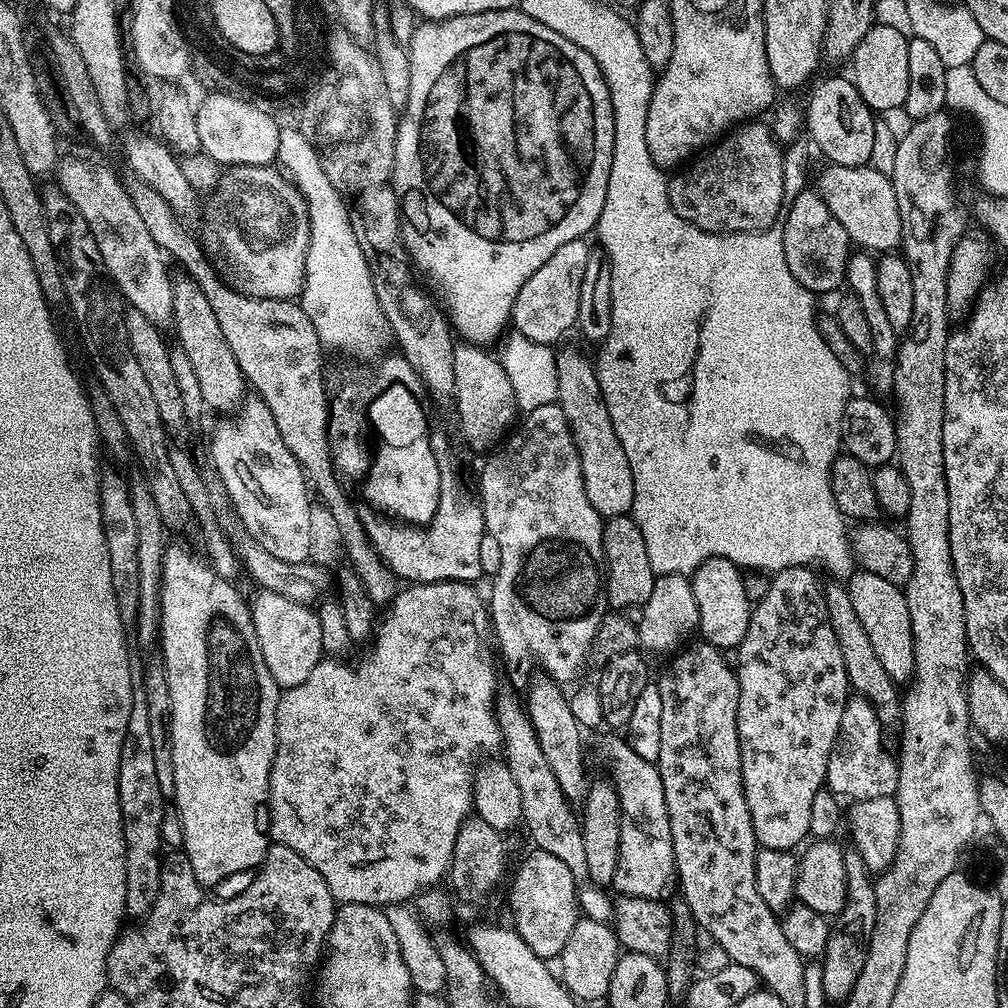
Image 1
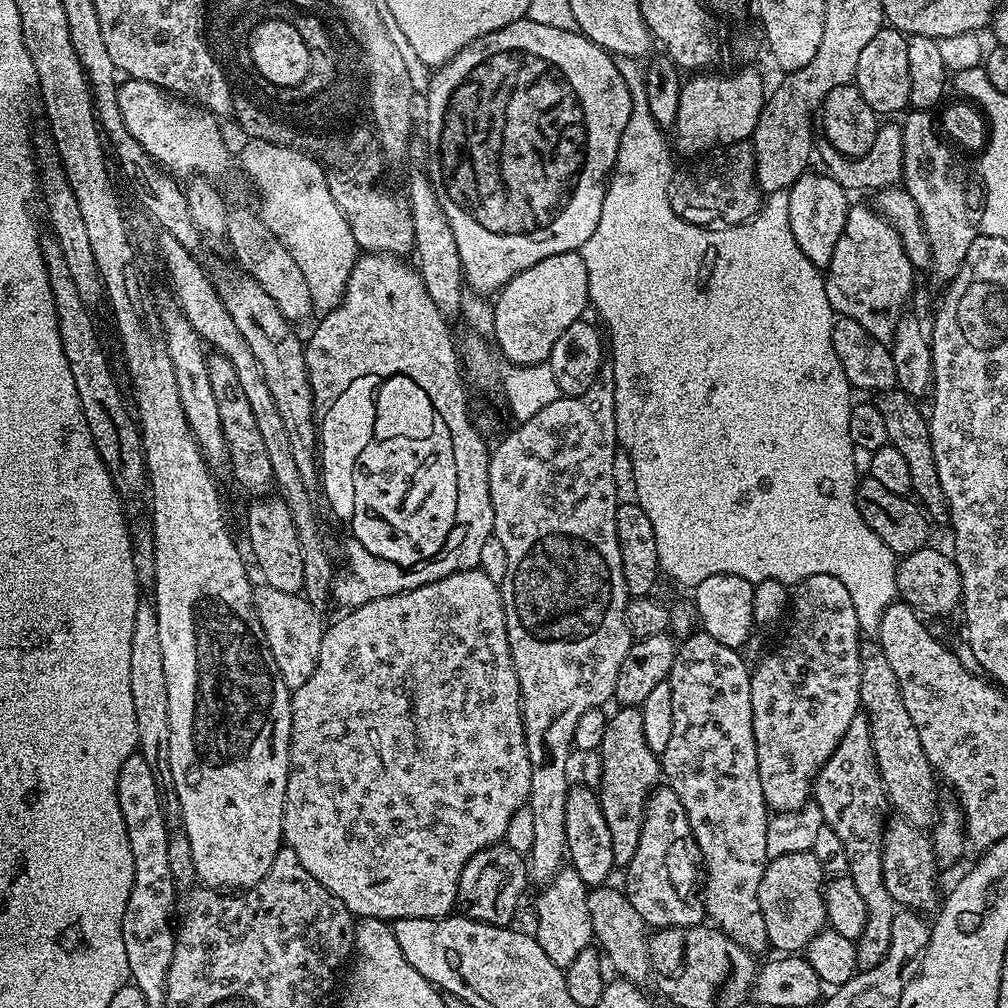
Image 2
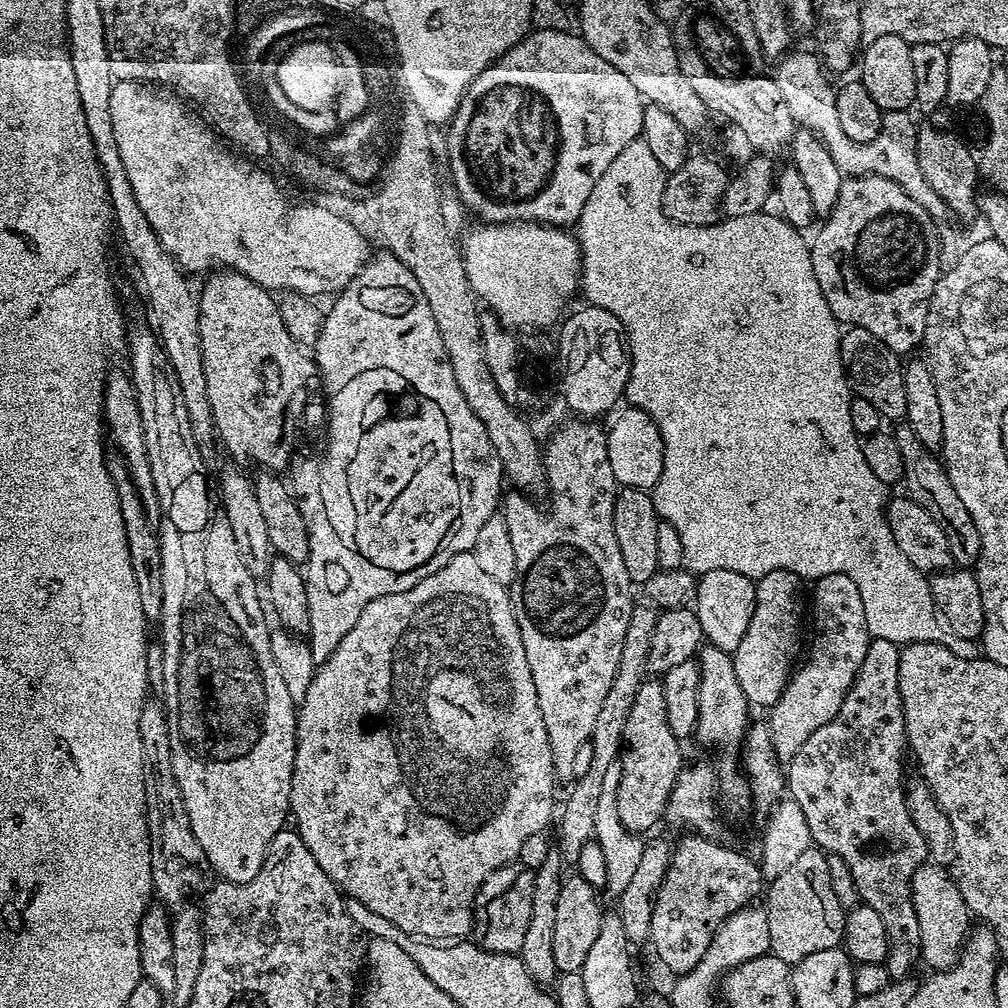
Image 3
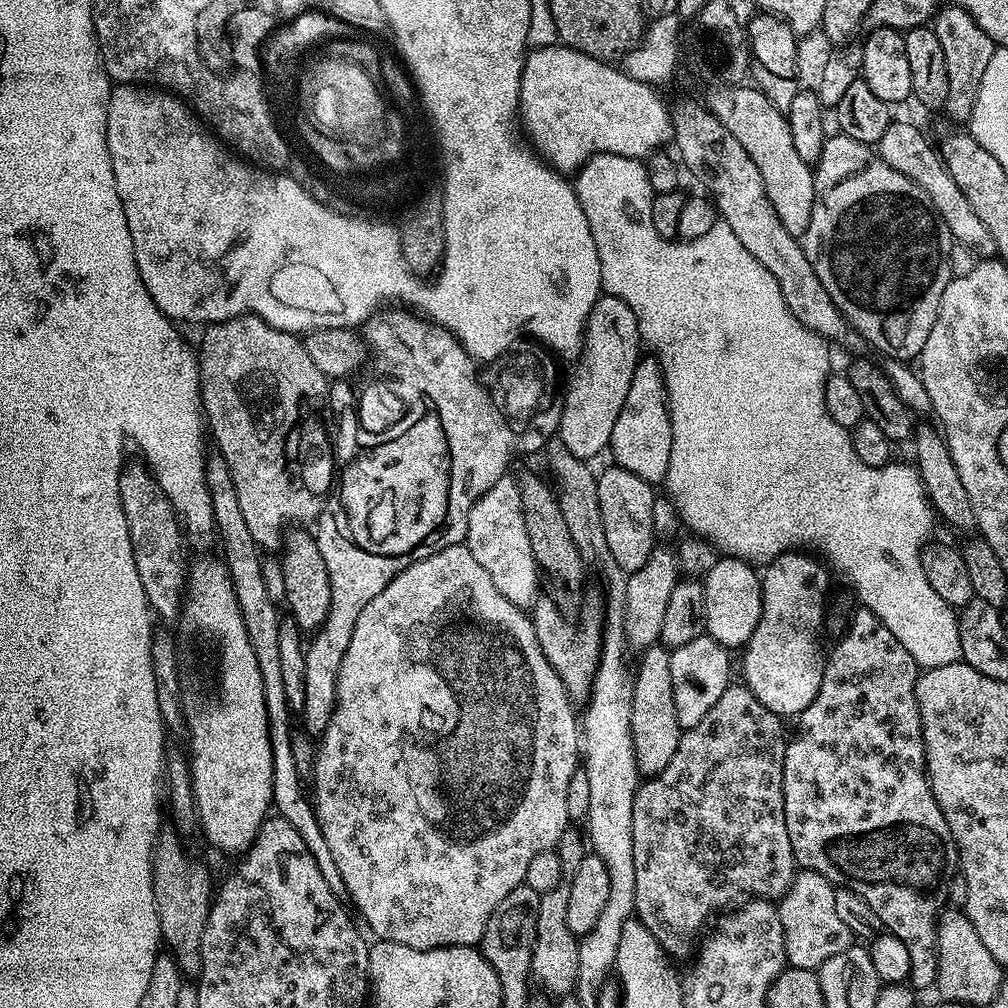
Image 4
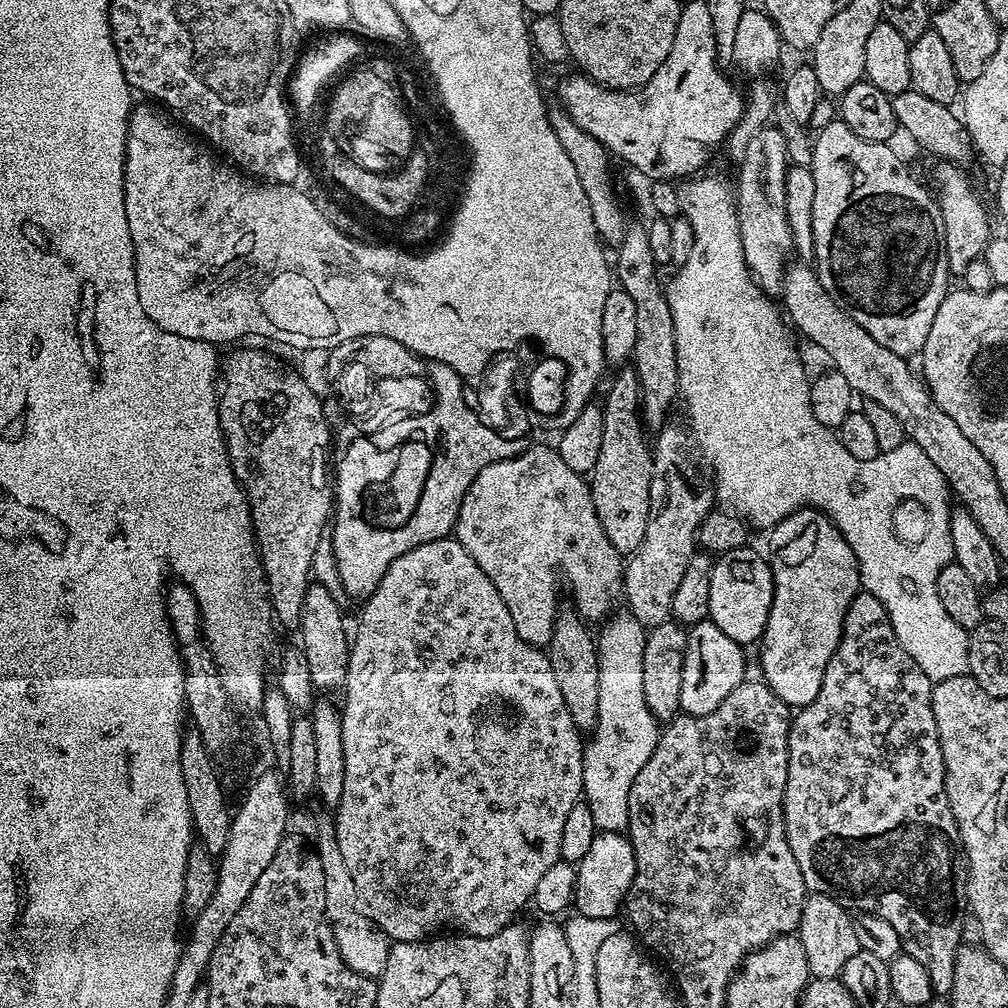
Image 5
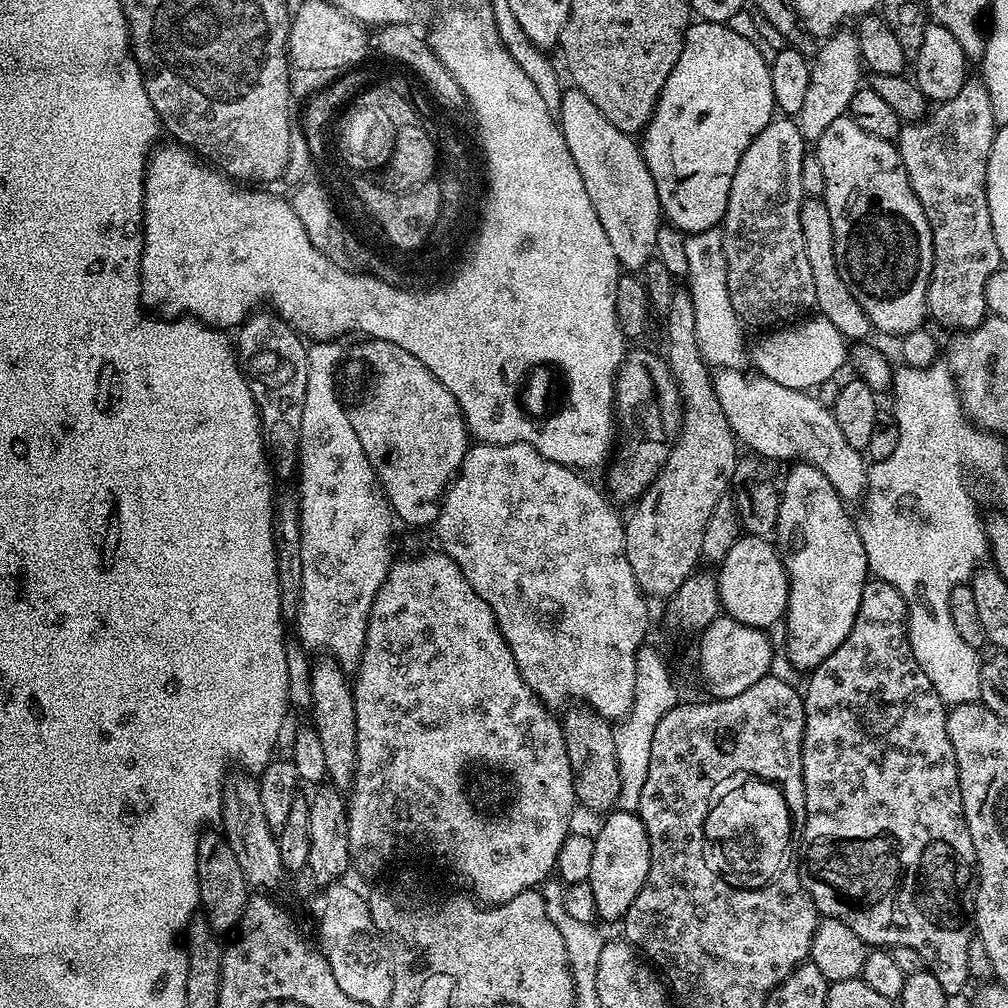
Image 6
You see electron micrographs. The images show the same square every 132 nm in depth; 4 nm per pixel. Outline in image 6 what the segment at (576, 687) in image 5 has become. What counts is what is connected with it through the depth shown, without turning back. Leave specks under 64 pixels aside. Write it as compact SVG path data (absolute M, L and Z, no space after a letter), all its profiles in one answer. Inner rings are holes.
M587 706L569 707L564 714L562 727L566 754L570 758L570 770L574 778L576 799L592 812L607 813L616 808L616 799L620 793L618 756L614 754L614 727L593 708Z

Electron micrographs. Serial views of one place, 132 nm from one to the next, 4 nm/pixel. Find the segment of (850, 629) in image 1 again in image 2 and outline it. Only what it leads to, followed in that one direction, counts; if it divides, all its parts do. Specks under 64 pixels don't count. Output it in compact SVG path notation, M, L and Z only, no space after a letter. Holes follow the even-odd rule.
M864 638L860 642L860 661L862 662L862 686L860 687L860 707L872 725L872 749L876 765L883 778L884 789L891 807L914 827L931 829L939 816L940 801L936 784L935 769L922 750L918 730L914 727L906 702L902 702L902 690L890 661L875 639Z

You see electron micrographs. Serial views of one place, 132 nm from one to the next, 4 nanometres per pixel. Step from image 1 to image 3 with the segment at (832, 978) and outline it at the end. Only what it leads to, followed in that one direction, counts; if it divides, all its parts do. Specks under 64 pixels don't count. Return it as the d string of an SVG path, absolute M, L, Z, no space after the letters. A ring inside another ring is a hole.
M875 638L869 639L868 649L866 650L866 658L862 658L862 666L858 670L856 675L856 681L850 686L850 690L846 694L846 698L842 702L842 710L831 720L826 722L826 726L821 726L820 729L814 730L814 734L810 734L810 738L806 738L806 742L802 742L802 750L798 750L798 754L794 754L794 758L787 761L786 764L786 792L787 795L802 808L802 813L806 816L806 823L809 827L809 832L812 835L811 843L815 847L823 850L825 853L832 853L842 858L846 865L850 868L850 873L854 876L854 882L857 883L857 889L860 891L860 900L863 903L869 904L875 912L882 918L882 923L886 926L886 934L888 935L888 959L886 965L888 972L892 980L904 980L913 975L912 967L915 964L921 963L920 958L920 935L918 934L918 914L914 914L914 902L912 901L912 879L914 874L918 870L920 864L925 863L929 859L928 848L926 838L923 837L918 830L918 826L914 824L914 819L911 818L910 810L907 808L907 794L906 794L906 779L904 780L904 752L906 756L906 749L908 748L908 735L906 734L906 726L904 725L904 711L902 710L902 698L900 697L900 691L898 690L898 658L900 657L901 645L895 644L894 642L886 642L885 640L878 640Z

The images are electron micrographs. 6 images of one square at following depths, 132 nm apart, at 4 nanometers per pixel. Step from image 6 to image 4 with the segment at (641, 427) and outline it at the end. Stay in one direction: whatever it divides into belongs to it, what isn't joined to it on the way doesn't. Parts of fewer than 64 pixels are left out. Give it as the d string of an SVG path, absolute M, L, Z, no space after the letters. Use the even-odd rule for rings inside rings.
M609 466L603 473L596 477L598 486L598 506L602 510L602 530L606 530L606 546L610 554L614 554L614 562L626 574L631 574L642 570L650 558L652 549L657 547L656 540L656 492L657 489L651 484L647 484L638 474L630 474L630 470Z

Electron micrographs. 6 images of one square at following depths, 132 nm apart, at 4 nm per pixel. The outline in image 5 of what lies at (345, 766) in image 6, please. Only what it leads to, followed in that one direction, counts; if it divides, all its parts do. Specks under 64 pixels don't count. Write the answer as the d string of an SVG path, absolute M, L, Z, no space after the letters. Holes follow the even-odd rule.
M309 583L302 598L302 612L298 647L306 654L310 664L310 678L316 690L324 694L343 689L348 673L348 650L350 647L350 632L344 629L344 616L340 613L337 597L325 584Z

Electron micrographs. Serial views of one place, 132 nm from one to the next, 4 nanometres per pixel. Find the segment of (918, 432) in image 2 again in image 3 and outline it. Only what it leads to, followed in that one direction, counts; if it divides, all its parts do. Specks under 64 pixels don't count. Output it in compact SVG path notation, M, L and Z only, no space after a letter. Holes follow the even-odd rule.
M906 426L897 428L900 429L895 429L894 435L898 442L898 450L902 450L903 491L909 500L918 502L918 506L922 506L922 510L929 512L934 522L942 526L942 531L950 542L950 554L953 561L965 570L971 569L976 559L980 557L982 538L978 534L978 526L974 526L974 518L970 518L970 510L966 510L962 498L958 498L957 492L954 491L954 482L950 482L950 474L944 469L943 459L933 449L922 446L914 430Z

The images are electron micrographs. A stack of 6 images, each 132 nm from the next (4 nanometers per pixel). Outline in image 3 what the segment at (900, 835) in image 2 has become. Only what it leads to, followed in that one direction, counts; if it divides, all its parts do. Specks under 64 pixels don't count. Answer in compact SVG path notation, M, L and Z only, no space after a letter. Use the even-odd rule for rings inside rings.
M925 862L918 866L918 870L914 874L914 878L912 879L912 901L914 902L914 914L918 914L918 934L920 935L921 961L923 961L925 965L928 963L930 966L929 969L932 970L943 970L948 968L951 964L954 964L956 962L956 958L960 955L960 950L964 947L965 939L970 932L970 927L968 928L968 920L970 921L970 913L968 911L968 907L966 906L966 902L962 898L962 890L960 889L959 883L957 883L957 881L954 879L953 873L949 871L947 867L931 862Z

